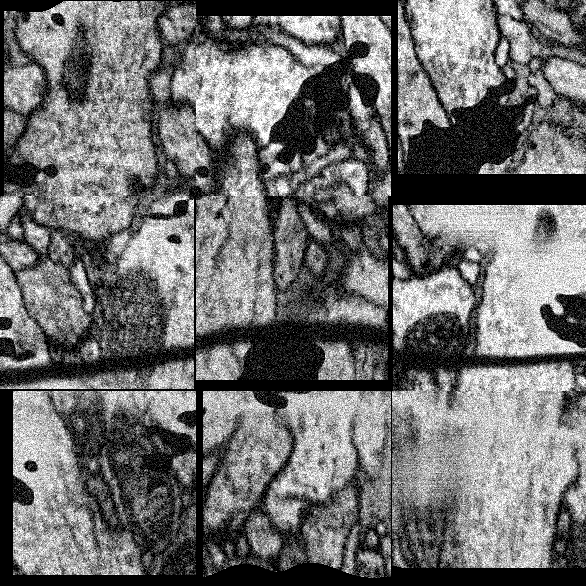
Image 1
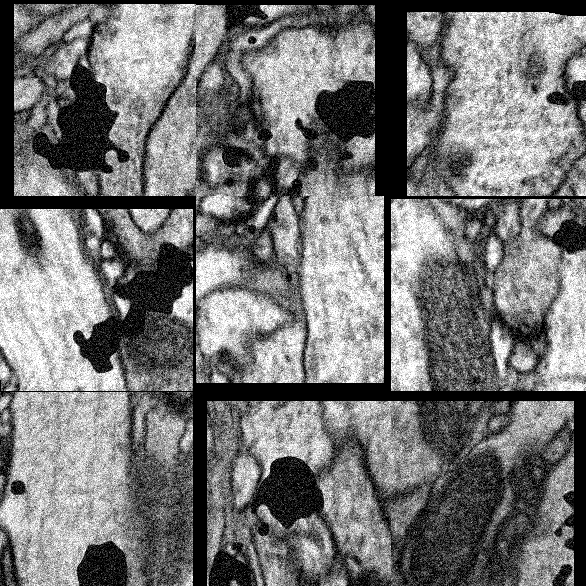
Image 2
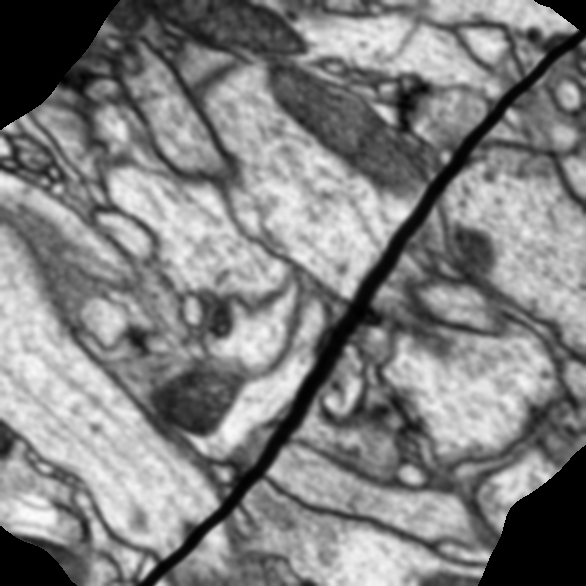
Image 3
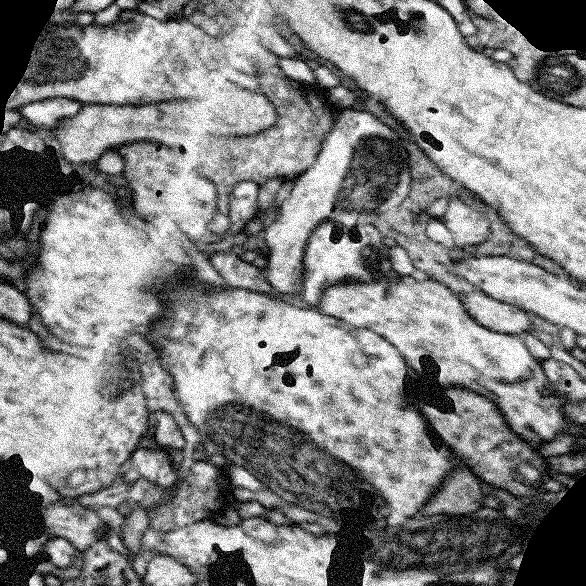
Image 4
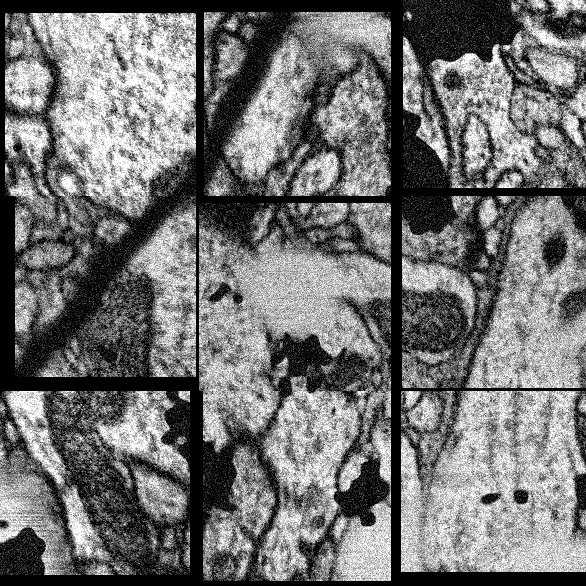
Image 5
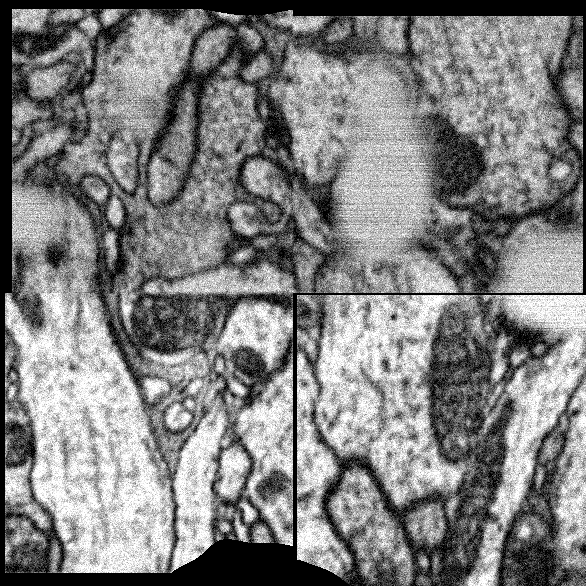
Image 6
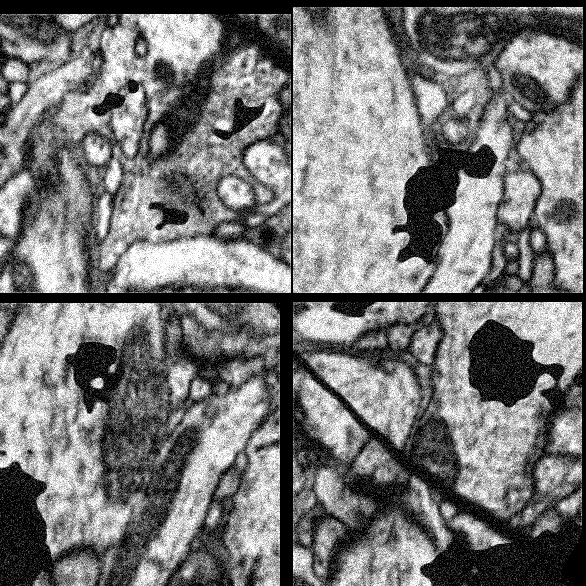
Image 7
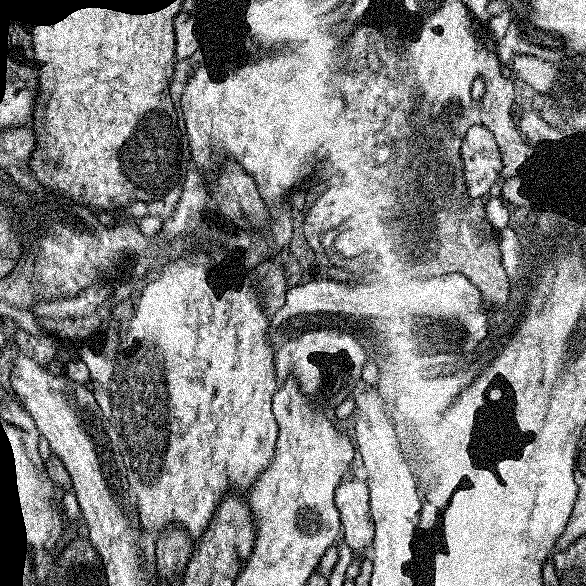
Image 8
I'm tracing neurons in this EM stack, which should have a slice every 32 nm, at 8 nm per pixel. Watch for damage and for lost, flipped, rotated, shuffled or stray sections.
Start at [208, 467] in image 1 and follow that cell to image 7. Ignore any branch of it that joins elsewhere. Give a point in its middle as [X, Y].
[74, 576]

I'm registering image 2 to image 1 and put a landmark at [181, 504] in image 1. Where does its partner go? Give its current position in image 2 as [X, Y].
[403, 553]

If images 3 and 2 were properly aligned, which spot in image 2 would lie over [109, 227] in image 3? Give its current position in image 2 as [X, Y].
[237, 495]

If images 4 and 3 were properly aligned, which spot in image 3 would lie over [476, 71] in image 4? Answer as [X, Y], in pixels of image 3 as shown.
[72, 458]

